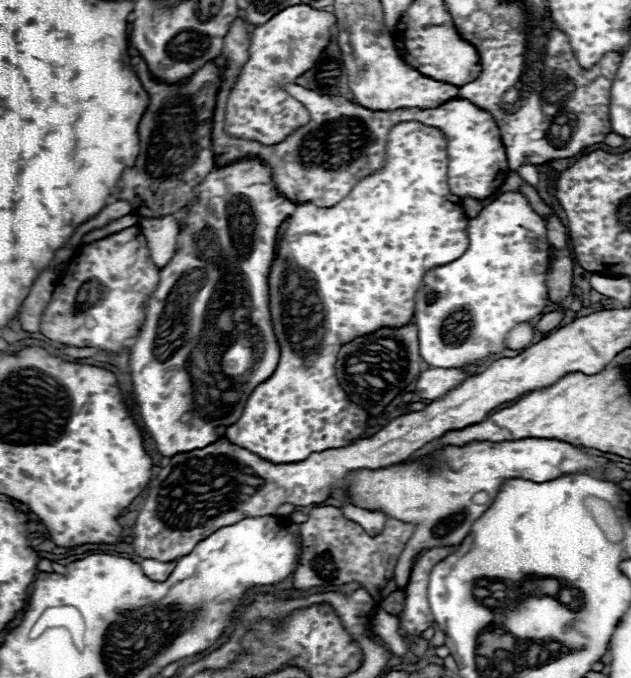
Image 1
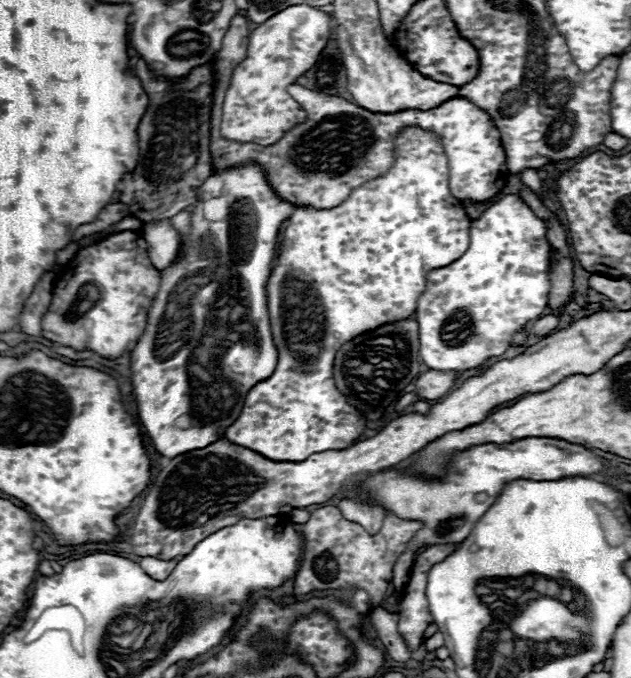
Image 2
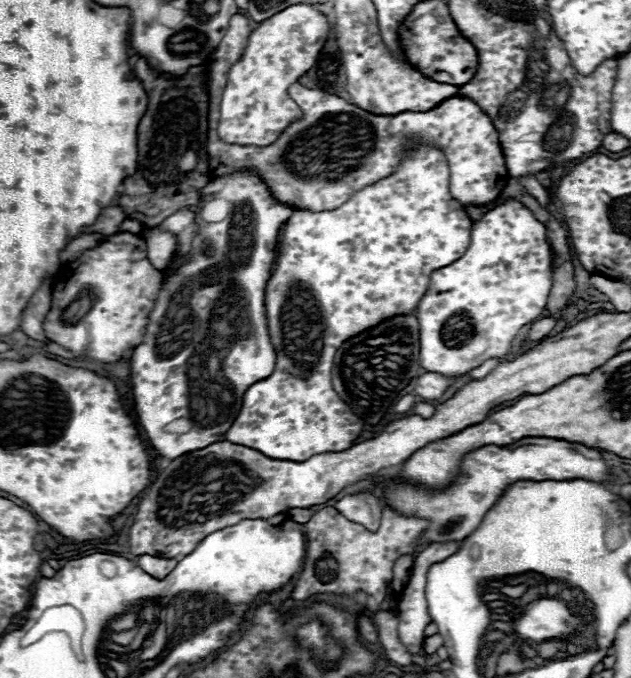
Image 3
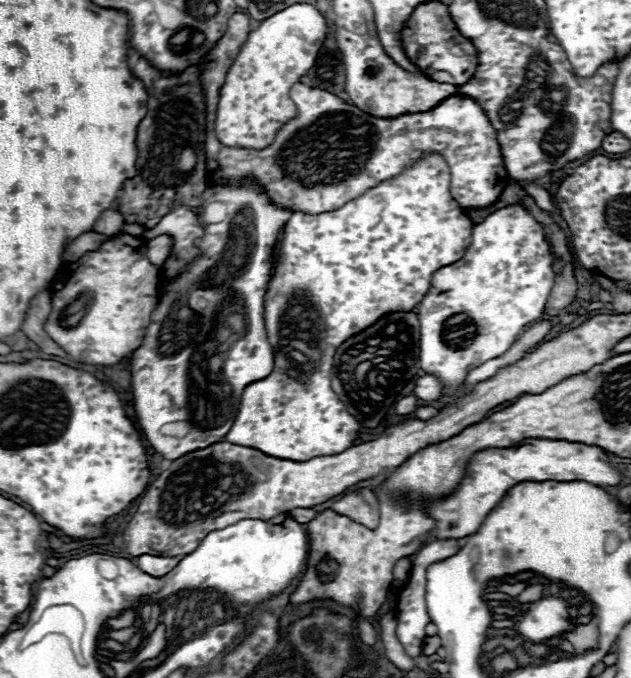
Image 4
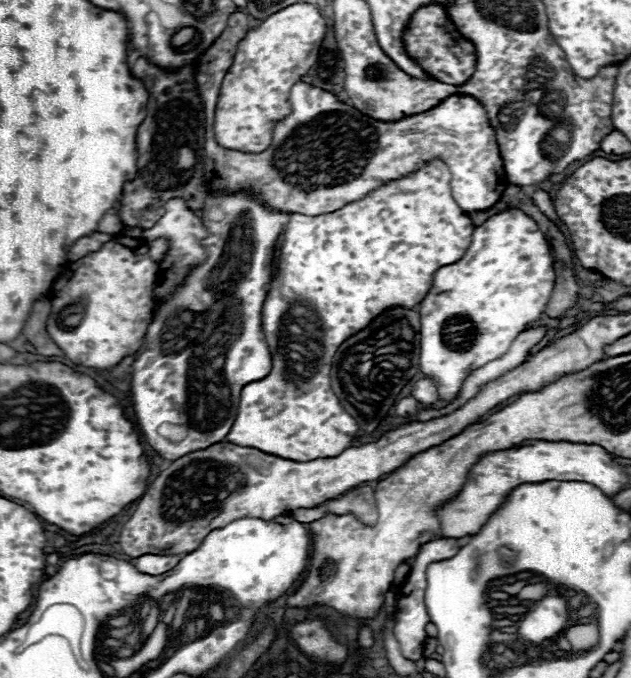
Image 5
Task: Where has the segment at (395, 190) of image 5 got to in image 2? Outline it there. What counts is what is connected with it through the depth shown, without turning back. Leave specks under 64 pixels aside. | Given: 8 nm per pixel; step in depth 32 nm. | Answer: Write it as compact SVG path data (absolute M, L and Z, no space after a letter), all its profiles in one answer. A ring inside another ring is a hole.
M410 128L410 130L406 130L406 132L402 132L398 136L398 140L396 140L396 160L394 160L388 174L384 174L384 176L380 176L380 178L376 178L372 182L362 184L360 188L356 188L348 196L348 200L344 200L340 206L336 206L332 210L296 208L294 214L288 220L286 230L284 230L284 240L280 242L280 254L278 254L278 258L274 262L274 268L272 268L272 274L270 274L270 280L268 280L268 288L266 288L266 292L268 292L270 330L272 330L272 336L274 336L274 346L278 348L278 364L276 364L276 370L274 370L274 374L270 378L258 382L246 394L246 404L242 408L242 416L238 416L238 420L226 430L224 438L230 440L232 444L250 448L250 450L254 450L254 452L258 452L258 454L262 454L262 456L266 456L270 460L276 460L276 462L302 462L308 456L318 454L318 452L342 450L342 448L352 446L354 440L364 432L366 420L354 406L350 406L346 402L346 398L334 386L332 368L334 368L334 356L336 356L338 348L346 340L352 340L354 336L360 336L362 332L374 330L380 324L412 316L414 310L416 310L418 296L426 290L428 272L458 260L466 252L468 244L470 244L470 218L466 216L466 212L462 208L462 202L450 194L450 188L448 188L448 160L446 160L444 148L432 134L426 134L426 132L416 130L416 128Z

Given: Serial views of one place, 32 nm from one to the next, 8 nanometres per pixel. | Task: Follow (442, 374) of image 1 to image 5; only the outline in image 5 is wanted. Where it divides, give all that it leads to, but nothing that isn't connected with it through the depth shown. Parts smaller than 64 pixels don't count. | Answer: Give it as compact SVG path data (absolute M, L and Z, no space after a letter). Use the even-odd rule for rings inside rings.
M428 378L418 380L418 382L412 386L410 396L412 396L416 402L420 402L422 406L430 406L430 404L434 404L434 402L438 400L436 386L434 386L434 384L432 384Z

